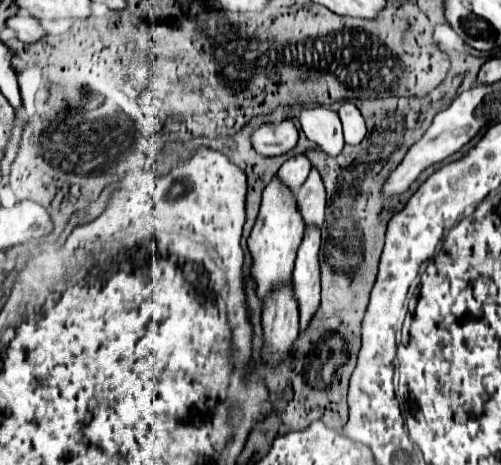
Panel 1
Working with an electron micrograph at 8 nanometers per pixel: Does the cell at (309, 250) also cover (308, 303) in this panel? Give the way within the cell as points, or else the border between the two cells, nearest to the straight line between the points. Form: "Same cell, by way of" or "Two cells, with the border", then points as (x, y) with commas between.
Same cell, by way of (314, 279), (308, 289)

